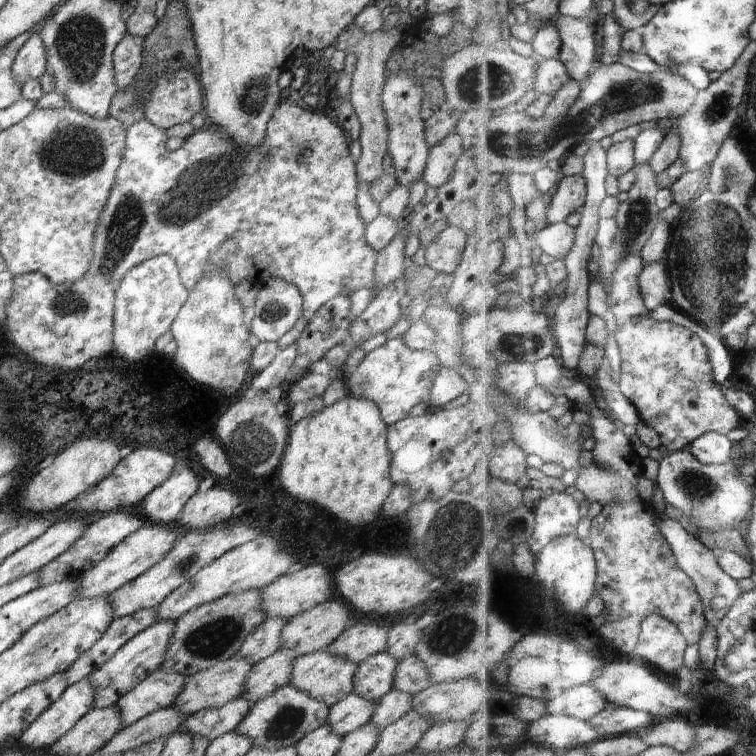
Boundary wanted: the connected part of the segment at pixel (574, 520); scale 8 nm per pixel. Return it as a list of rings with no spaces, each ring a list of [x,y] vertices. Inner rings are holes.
[[[556,492],[545,496],[538,508],[538,528],[532,538],[532,550],[539,555],[545,547],[551,545],[564,534],[576,534],[582,522],[580,504],[568,492]]]

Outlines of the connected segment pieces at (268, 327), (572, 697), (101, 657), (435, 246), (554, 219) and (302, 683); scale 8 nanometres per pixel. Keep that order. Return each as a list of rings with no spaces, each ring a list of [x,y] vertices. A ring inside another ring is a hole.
[[[270,279],[258,287],[257,299],[250,311],[249,331],[262,342],[277,342],[303,313],[302,293],[293,284]]]
[[[578,686],[549,702],[549,712],[590,720],[606,708],[604,696],[594,686]]]
[[[144,609],[125,617],[114,619],[102,638],[80,658],[73,662],[65,673],[65,683],[67,688],[74,683],[86,679],[100,668],[105,662],[108,662],[113,654],[122,648],[131,638],[146,630],[157,621],[155,609]]]
[[[446,227],[424,250],[425,263],[446,278],[454,276],[462,260],[466,241],[469,239],[458,227]]]
[[[568,176],[559,185],[556,196],[548,208],[548,223],[566,222],[574,212],[578,212],[588,198],[588,186],[584,176]]]
[[[319,650],[295,659],[292,663],[290,684],[309,694],[313,699],[326,703],[329,708],[353,692],[357,664],[345,656],[331,655],[326,650]]]

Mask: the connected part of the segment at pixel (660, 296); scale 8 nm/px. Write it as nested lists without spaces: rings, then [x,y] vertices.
[[[656,262],[646,266],[642,274],[642,294],[646,294],[646,304],[650,306],[650,310],[660,308],[674,298],[668,272],[662,264]]]

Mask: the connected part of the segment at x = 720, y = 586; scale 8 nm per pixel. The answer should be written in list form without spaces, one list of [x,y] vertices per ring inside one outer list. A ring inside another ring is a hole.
[[[664,516],[662,532],[666,534],[668,542],[674,546],[674,554],[678,556],[680,566],[694,578],[694,582],[696,582],[696,586],[698,586],[698,590],[700,590],[700,594],[702,594],[702,598],[706,602],[706,616],[710,618],[710,624],[718,626],[722,622],[722,618],[726,618],[730,608],[740,600],[744,590],[740,588],[738,580],[734,580],[730,574],[726,574],[722,570],[722,566],[718,564],[718,558],[714,556],[714,552],[700,538],[690,534],[680,522]],[[724,610],[728,610],[728,612],[724,612]]]

